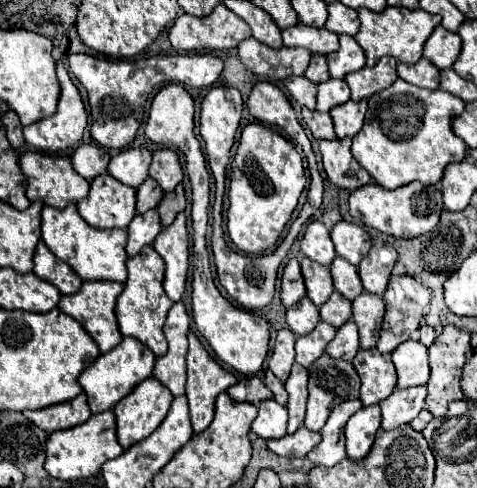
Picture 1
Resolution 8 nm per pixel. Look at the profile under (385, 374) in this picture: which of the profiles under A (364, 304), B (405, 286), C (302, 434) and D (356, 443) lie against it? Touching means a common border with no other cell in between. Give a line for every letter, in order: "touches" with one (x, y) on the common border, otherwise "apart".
A: touches (368, 348)
B: touches (381, 352)
C: apart
D: touches (370, 404)

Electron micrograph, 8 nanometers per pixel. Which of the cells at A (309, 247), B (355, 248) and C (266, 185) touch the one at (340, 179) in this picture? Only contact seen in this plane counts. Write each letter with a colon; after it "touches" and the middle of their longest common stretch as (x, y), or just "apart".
A: apart
B: apart
C: apart

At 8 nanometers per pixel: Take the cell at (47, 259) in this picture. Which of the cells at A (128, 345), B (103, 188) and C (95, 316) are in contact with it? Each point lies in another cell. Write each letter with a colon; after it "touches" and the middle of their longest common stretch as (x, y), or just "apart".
A: apart
B: apart
C: touches (74, 292)

